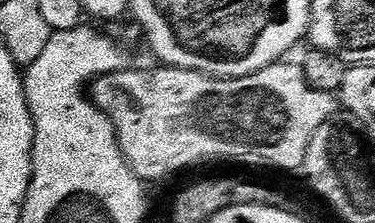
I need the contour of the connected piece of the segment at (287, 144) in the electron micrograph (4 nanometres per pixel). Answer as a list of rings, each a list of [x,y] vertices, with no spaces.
[[[283,60],[256,72],[252,76],[243,78],[209,78],[207,74],[201,74],[195,70],[178,70],[175,66],[159,65],[158,70],[133,70],[127,68],[118,70],[114,74],[107,74],[105,78],[95,78],[89,83],[88,97],[97,106],[106,119],[114,125],[114,135],[118,137],[118,146],[122,149],[122,155],[126,158],[130,169],[143,180],[149,178],[166,178],[177,170],[186,170],[197,162],[214,162],[217,158],[227,158],[230,162],[247,162],[250,166],[271,166],[274,170],[302,170],[304,156],[308,152],[308,144],[312,136],[316,136],[316,128],[320,128],[325,122],[331,121],[334,113],[340,110],[340,102],[337,97],[328,92],[320,92],[306,83],[306,77],[301,65]]]

